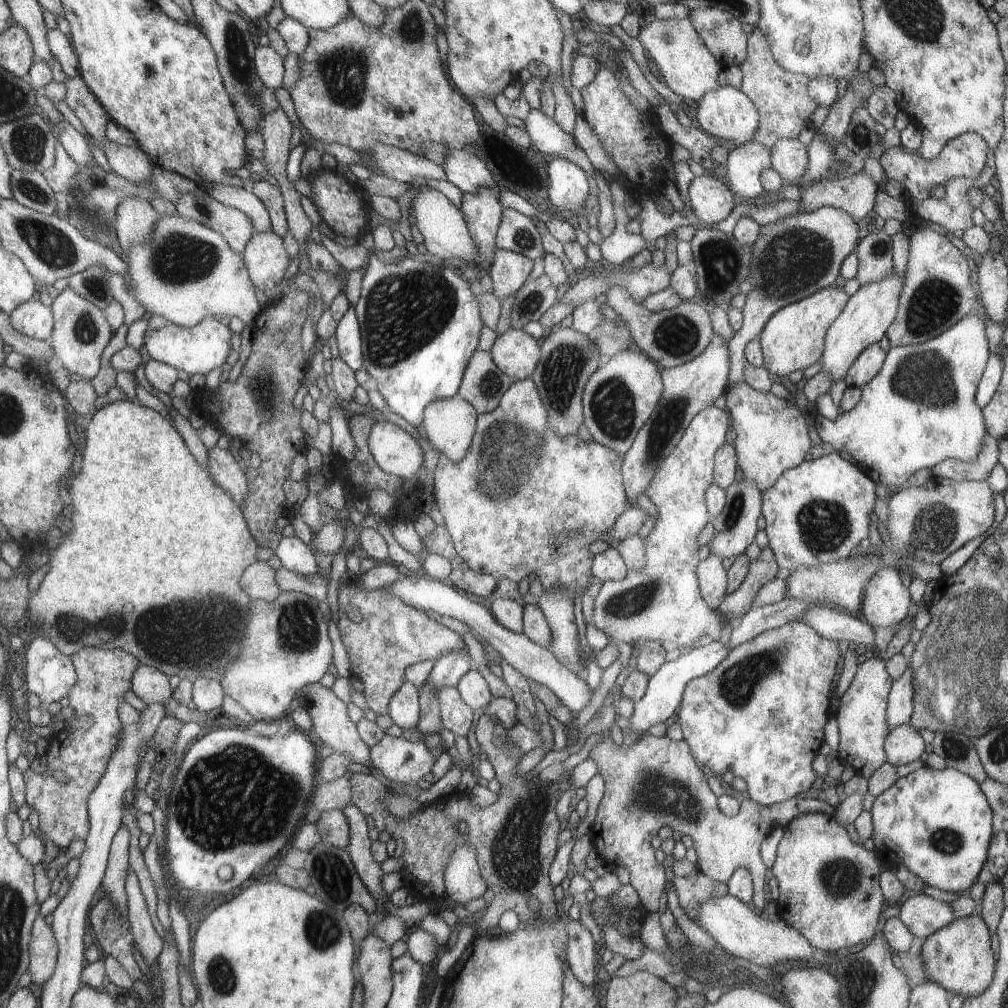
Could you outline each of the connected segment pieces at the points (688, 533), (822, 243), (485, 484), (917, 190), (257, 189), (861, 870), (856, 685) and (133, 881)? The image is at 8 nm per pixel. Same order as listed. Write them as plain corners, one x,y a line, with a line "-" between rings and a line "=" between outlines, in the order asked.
713,405
708,406
697,414
686,426
681,440
663,460
662,465
654,472
650,484
646,486
644,494
655,506
658,516
653,521
655,525
642,539
645,547
644,564
639,571
626,570
626,576
620,581
603,581
593,601
591,624
605,634
609,641
626,642
632,645
640,641
657,641
665,647
678,647
687,650
693,646
709,641
723,639
728,628
722,622
715,608
707,606
702,598
698,576
695,576
695,566
701,558
697,558
699,544
695,542
699,530
707,522
707,508
705,508
705,492
713,482
714,454
725,442
725,432
729,426
729,418
723,409
=
819,207
811,213
797,214
787,218
781,218
774,223
768,223
760,226
760,233
754,240
752,246
750,269
747,281
754,287
746,294
744,305
741,308
742,325
734,332
729,340
729,376
727,386
729,384
743,383
743,366
745,366
746,357
744,354
744,346
753,337
757,337
766,326
766,322
784,306
791,304
817,293
818,290
825,289
837,278
839,274
839,264
843,262
843,258
855,248
857,244
857,219
847,214
841,209
833,207
=
531,378
515,380
509,389
503,393
498,405
488,413
478,413
477,424
474,426
474,436
470,440
470,448
466,450
465,456
461,461
453,462
444,454
440,454
434,469
434,481
432,495
435,498
434,505
443,517
442,524
450,531
453,538
453,547
464,563
471,570
481,574
495,575
497,579
509,579
511,582
518,583
525,576
535,578
540,582
540,586
545,591
551,591
554,587
564,587
571,602
582,596
583,592
598,582
590,571
590,566
594,560
594,555
589,551
589,544
595,542
600,534
607,534
612,529
617,517
629,506
626,504
626,494
622,485
622,454
617,454
614,450
601,446
595,441
583,441
576,434
560,437
550,429
549,419
547,418
546,407
542,402
538,390
533,388
=
961,133
953,137
933,160
923,160
917,152
905,152
900,146
885,149
878,158
886,177
897,180
906,191
906,203
920,203
930,198
930,189
935,185
943,185
949,177
971,176
975,177
986,165
988,146
986,142
975,133
=
254,178
249,191
251,191
267,209
271,230
282,238
288,226
284,211
284,202
281,200
281,191
262,178
=
800,814
798,817
792,818
789,824
781,828
780,831
782,835
776,846
776,855
770,874
770,876
776,878
778,884
778,898
774,903
778,918
783,919
790,927
800,932
801,936
804,936
805,940
808,940
813,948
818,948
828,953
833,953
839,949
844,951
849,948
849,946
853,946
853,944
859,945
861,940
869,940
869,938
876,933
875,930
877,930
877,922
879,922
879,914
881,914
881,906
883,906
884,897
881,896
882,890
879,890
879,864
877,864
873,853
867,852
861,843
855,846
855,842
849,842
849,834
845,831
845,827
836,823
836,820
832,816
826,814
=
870,653
858,665
850,685
840,696
838,710
835,712
838,726
837,759
843,766
849,765
866,779
886,761
884,740
888,733
886,725
886,702
893,680
885,670
884,660
=
129,871
126,889
129,895
128,915
131,921
132,940
137,945
136,950
139,951
149,968
151,961
161,950
161,938
151,925
151,918
147,913
147,906
139,891
139,883
137,883
137,877
133,871

